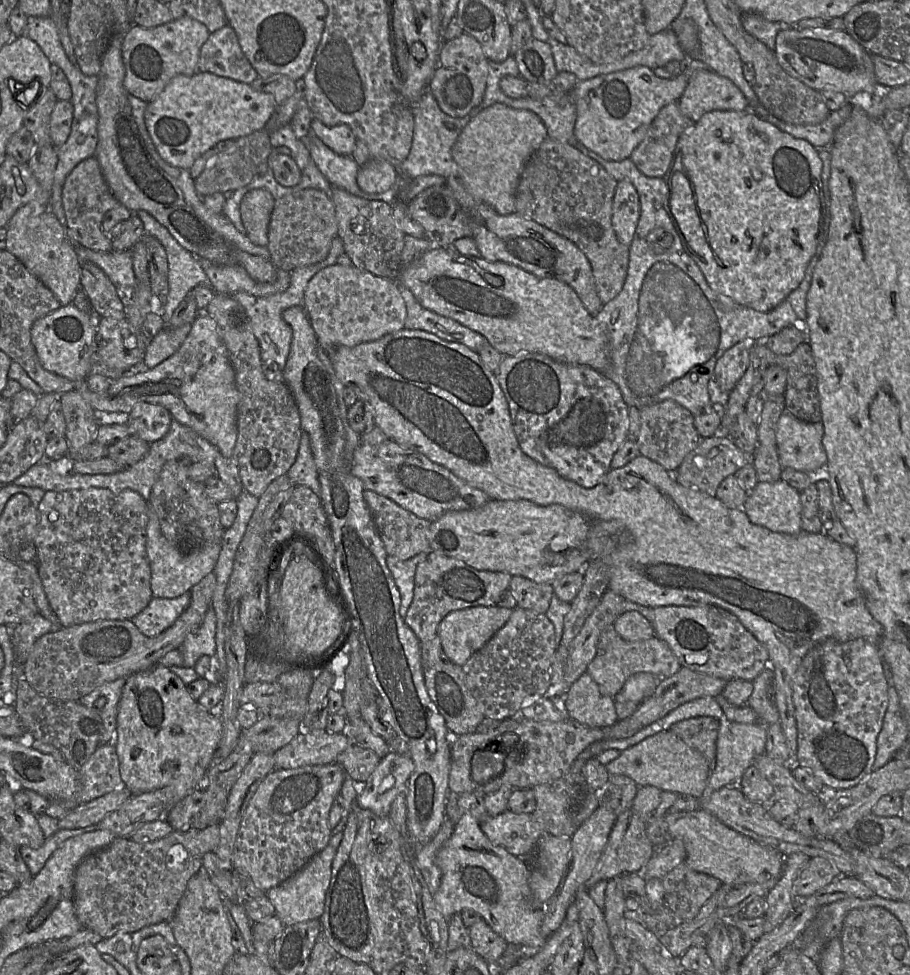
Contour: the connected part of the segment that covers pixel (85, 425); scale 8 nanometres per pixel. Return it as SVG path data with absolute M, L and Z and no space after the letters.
M75 390L61 394L59 401L66 423L67 455L78 457L78 452L95 440L99 426L95 411Z

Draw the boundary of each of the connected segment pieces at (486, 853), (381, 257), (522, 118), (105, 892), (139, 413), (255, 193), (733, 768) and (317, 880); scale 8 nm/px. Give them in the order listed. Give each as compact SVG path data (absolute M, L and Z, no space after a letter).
M467 811L454 826L449 839L436 854L442 873L434 902L448 921L464 909L473 910L508 944L521 945L528 955L538 951L547 938L541 932L543 906L534 906L528 885L529 864L505 848L494 845L480 827L480 821Z
M332 187L331 200L338 224L337 237L353 265L375 276L397 280L402 269L405 234L394 222L391 204L367 200L337 187Z
M495 103L470 120L452 147L458 179L475 199L498 214L515 213L516 191L523 170L547 137L543 121L534 112Z
M215 823L200 830L191 828L188 831L174 830L168 836L156 841L147 843L138 843L131 837L117 837L112 843L105 848L99 849L86 856L77 866L74 874L74 911L77 919L83 928L99 934L102 938L110 938L118 932L136 932L148 925L168 921L173 916L178 902L182 897L187 883L202 867L202 858L207 852L214 852L220 841L220 823Z
M138 403L125 416L129 435L134 435L149 444L161 439L170 429L173 418L161 405Z
M266 189L248 191L240 204L246 235L256 245L268 245L268 229L275 199Z
M725 717L719 719L720 728L717 740L715 767L711 770L703 795L726 786L737 786L743 773L755 764L758 756L765 753L766 725L732 722Z
M328 844L290 878L266 892L267 898L275 908L275 915L285 926L320 919L324 911L325 895L329 887L332 862L336 851L336 848Z

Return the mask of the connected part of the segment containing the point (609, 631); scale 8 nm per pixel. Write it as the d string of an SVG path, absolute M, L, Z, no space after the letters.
M613 624L601 633L596 654L589 663L587 673L598 684L602 694L614 697L627 679L639 672L649 672L660 678L676 674L682 665L666 642L656 635L647 640L630 642L624 640L614 629Z

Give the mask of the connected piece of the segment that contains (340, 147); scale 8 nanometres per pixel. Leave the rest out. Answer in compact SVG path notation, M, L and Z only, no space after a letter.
M314 118L311 122L311 130L313 134L335 153L351 156L357 138L348 125L326 126L320 120Z

